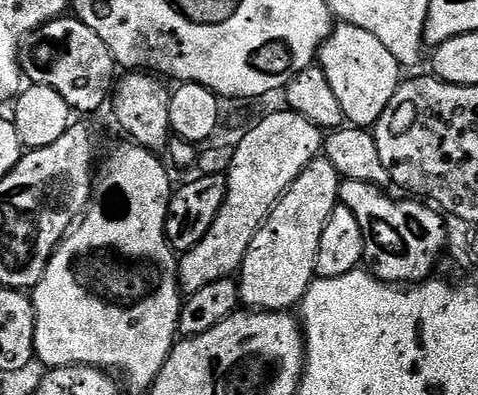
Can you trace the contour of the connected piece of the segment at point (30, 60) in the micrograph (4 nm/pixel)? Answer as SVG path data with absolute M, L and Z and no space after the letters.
M62 17L44 23L21 40L21 74L30 84L50 87L74 111L97 111L108 104L115 86L115 64L111 49L103 45L99 33L76 17Z

